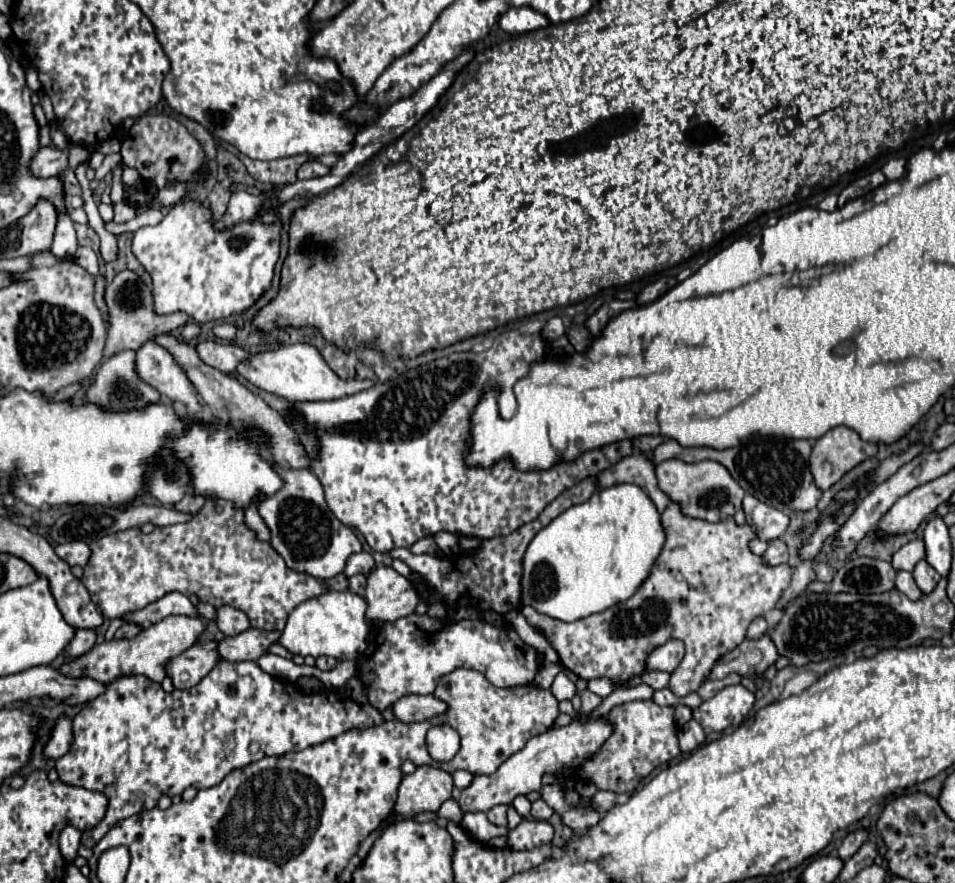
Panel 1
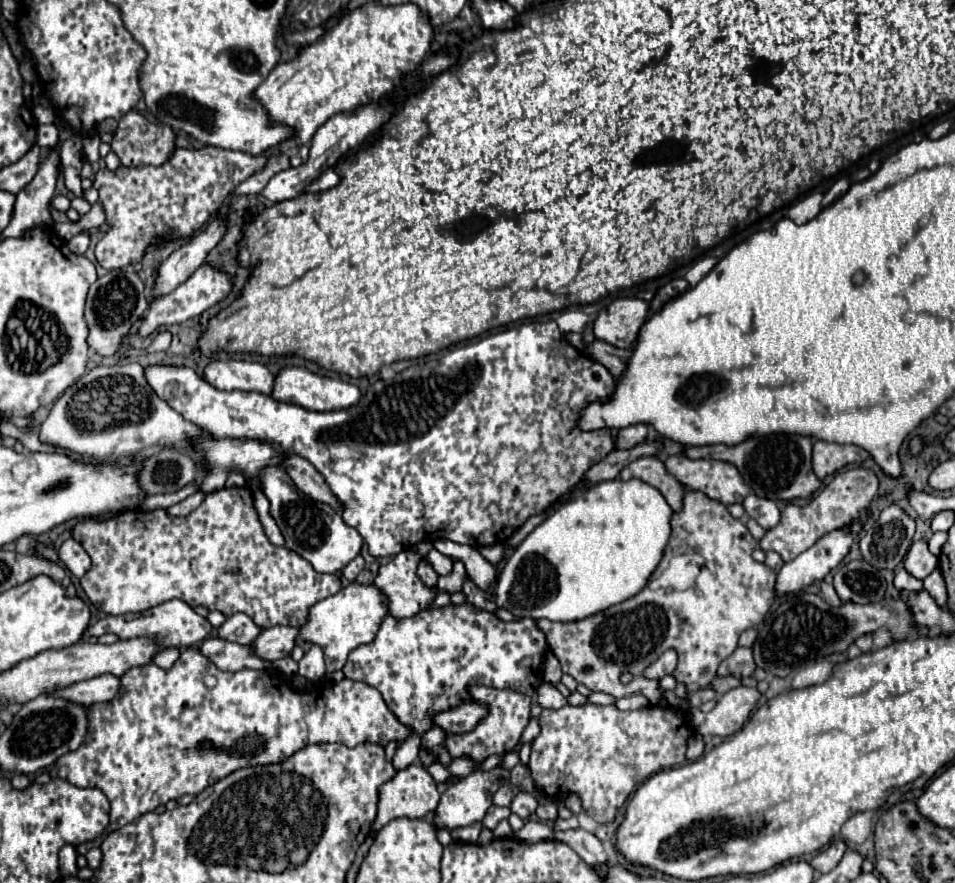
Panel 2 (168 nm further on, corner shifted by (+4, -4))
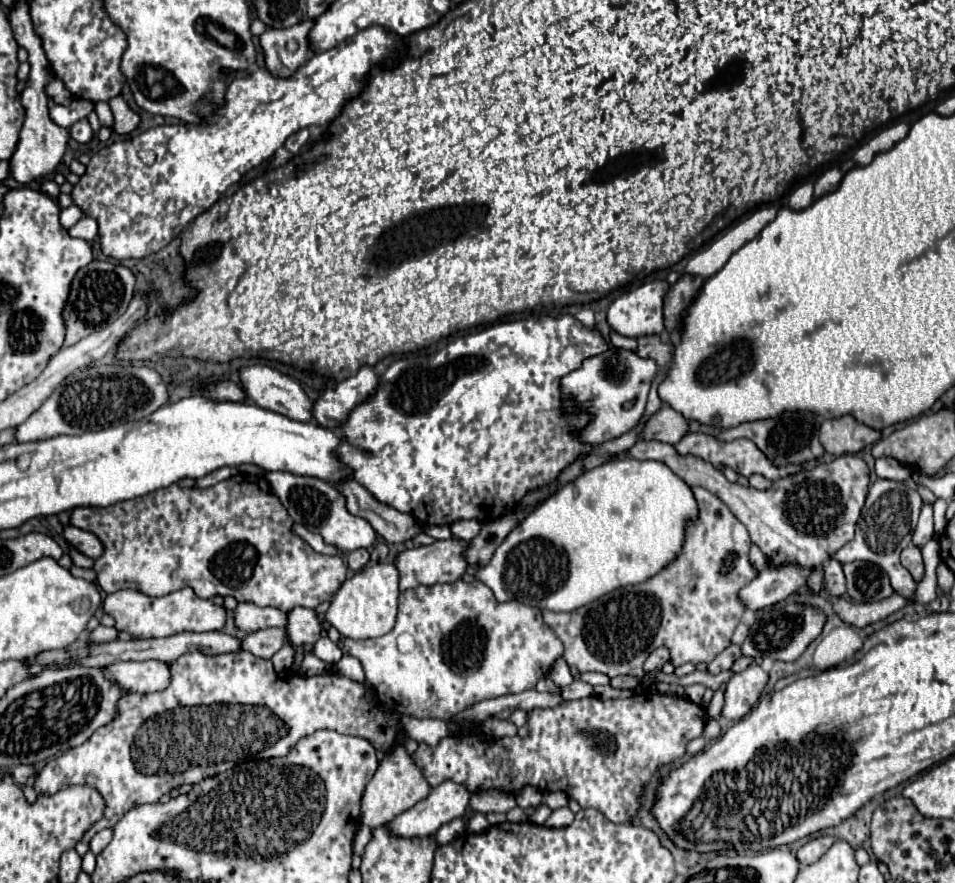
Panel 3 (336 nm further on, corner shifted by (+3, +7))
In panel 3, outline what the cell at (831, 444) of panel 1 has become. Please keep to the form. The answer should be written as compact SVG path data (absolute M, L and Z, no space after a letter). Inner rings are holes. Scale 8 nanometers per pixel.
M852 415L826 419L820 427L820 443L834 457L846 453L858 453L864 447L874 445L880 437L882 431L858 423Z

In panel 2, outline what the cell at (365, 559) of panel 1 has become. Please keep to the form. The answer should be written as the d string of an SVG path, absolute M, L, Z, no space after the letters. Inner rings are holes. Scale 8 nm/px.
M357 556L355 560L351 560L351 562L343 568L343 576L345 576L349 582L353 582L363 568L365 568L365 560L363 560L361 556Z

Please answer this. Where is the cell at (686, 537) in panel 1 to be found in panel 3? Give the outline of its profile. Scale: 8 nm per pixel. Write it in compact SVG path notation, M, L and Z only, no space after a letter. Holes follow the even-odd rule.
M694 487L692 491L698 501L700 517L694 523L688 523L682 555L662 573L644 583L602 595L570 613L542 611L546 625L550 625L562 641L562 657L570 667L576 667L580 673L606 673L608 677L642 677L642 663L660 645L670 651L674 667L700 661L710 663L730 645L732 633L744 613L738 591L758 575L748 561L752 541L748 529L714 493L702 487ZM730 551L738 553L738 557L734 569L728 575L722 575L720 565Z

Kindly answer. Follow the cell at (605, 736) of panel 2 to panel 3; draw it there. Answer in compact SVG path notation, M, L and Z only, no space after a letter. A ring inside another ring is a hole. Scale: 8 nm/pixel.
M640 691L628 699L598 699L592 695L578 701L566 701L554 709L534 709L528 719L528 737L500 737L482 747L480 737L472 733L450 733L434 747L418 743L412 759L430 787L438 787L442 781L450 779L466 785L472 793L478 789L502 789L516 795L522 787L532 785L544 793L564 791L570 799L576 799L582 809L594 807L612 823L626 823L638 815L640 797L650 777L660 767L680 759L686 753L688 741L702 735L706 721L706 711L686 697L658 695L656 691Z

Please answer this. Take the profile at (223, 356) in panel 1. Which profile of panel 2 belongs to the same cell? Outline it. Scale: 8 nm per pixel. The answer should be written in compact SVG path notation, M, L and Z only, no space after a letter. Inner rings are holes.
M213 360L205 366L205 380L217 390L271 394L273 388L273 374L251 360Z

